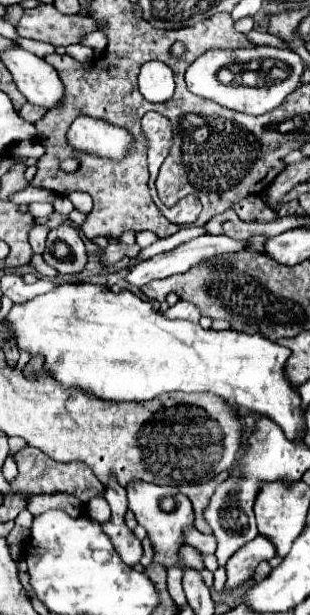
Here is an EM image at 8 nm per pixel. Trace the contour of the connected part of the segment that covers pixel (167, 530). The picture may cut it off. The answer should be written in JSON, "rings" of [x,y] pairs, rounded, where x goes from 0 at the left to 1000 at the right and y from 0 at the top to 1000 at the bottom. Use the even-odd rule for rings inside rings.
{"rings":[[[416,784],[416,790],[403,790],[410,797],[410,810],[416,810],[416,829],[435,836],[442,849],[474,862],[481,878],[494,881],[494,894],[500,894],[500,914],[526,917],[532,924],[552,924],[577,914],[577,891],[590,885],[590,855],[623,852],[623,826],[616,816],[597,803],[584,803],[571,793],[558,790],[506,790],[506,787],[481,787],[481,784]],[[532,807],[552,807],[565,813],[565,829],[532,833],[513,820]]]}

